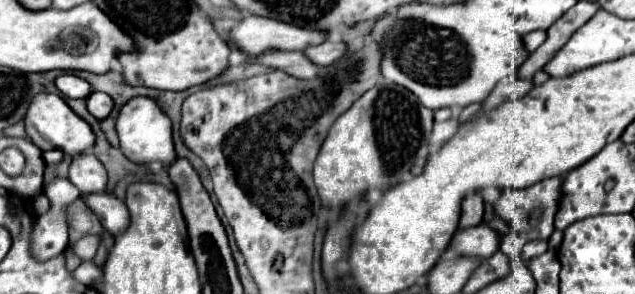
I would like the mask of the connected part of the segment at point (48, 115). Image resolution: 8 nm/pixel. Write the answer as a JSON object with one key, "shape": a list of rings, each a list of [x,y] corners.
{"shape":[[[38,93],[36,99],[32,99],[26,117],[24,117],[24,125],[26,125],[26,135],[30,137],[30,141],[40,147],[42,151],[50,151],[50,149],[62,149],[66,155],[80,155],[86,149],[90,149],[94,145],[94,133],[90,129],[90,125],[80,119],[66,103],[60,95],[56,93]]]}

